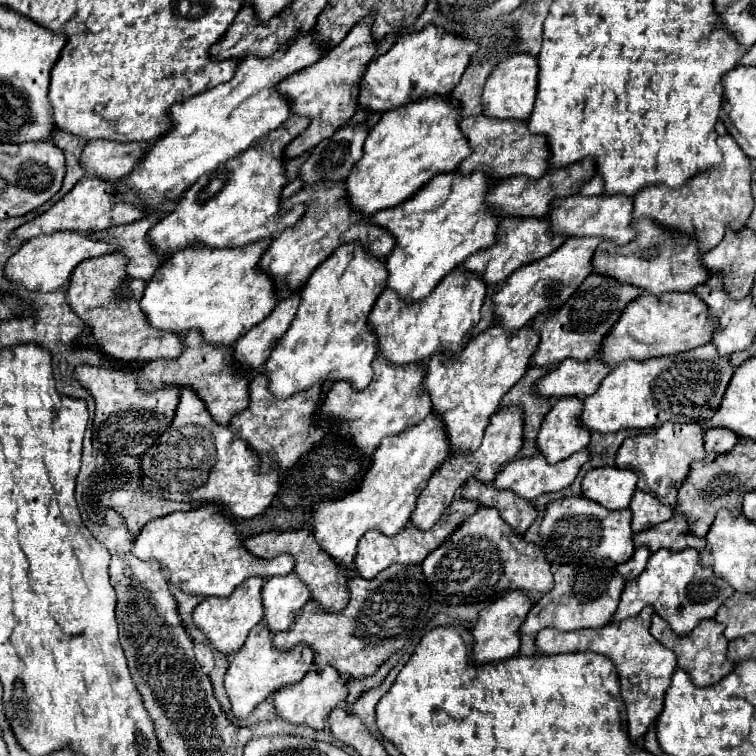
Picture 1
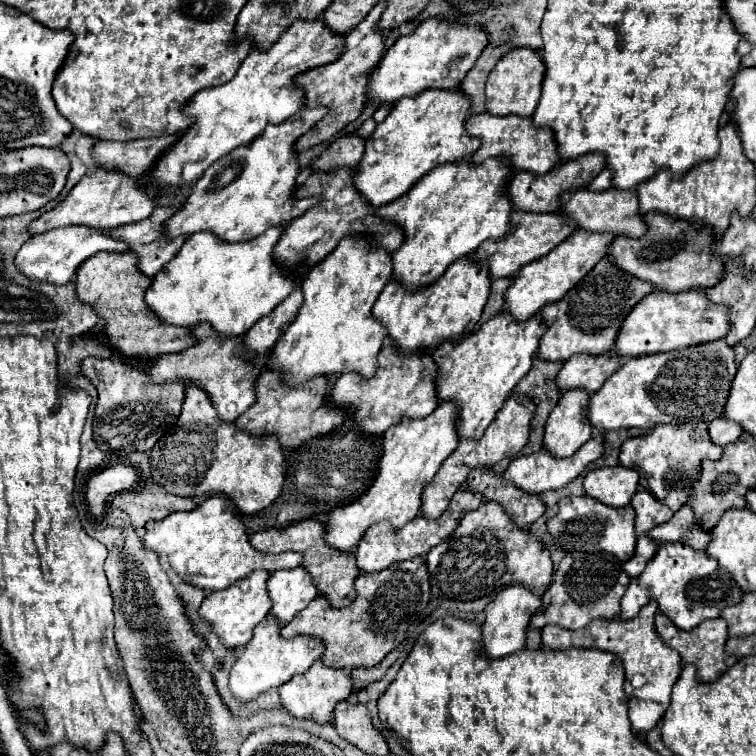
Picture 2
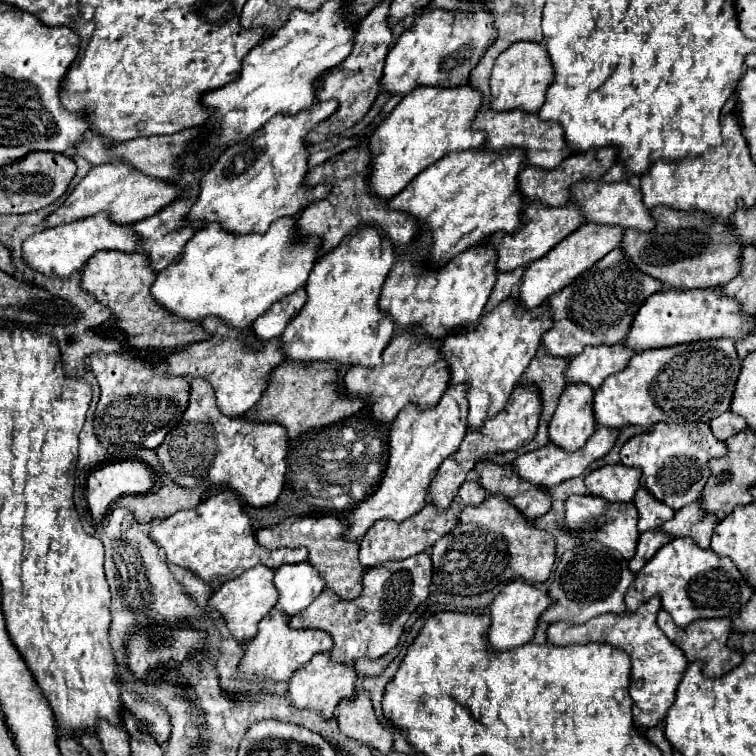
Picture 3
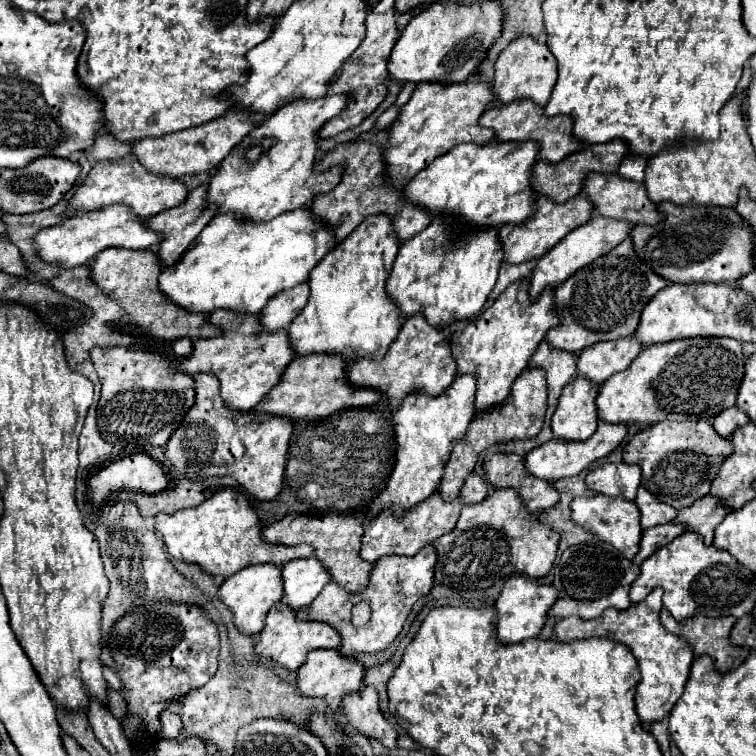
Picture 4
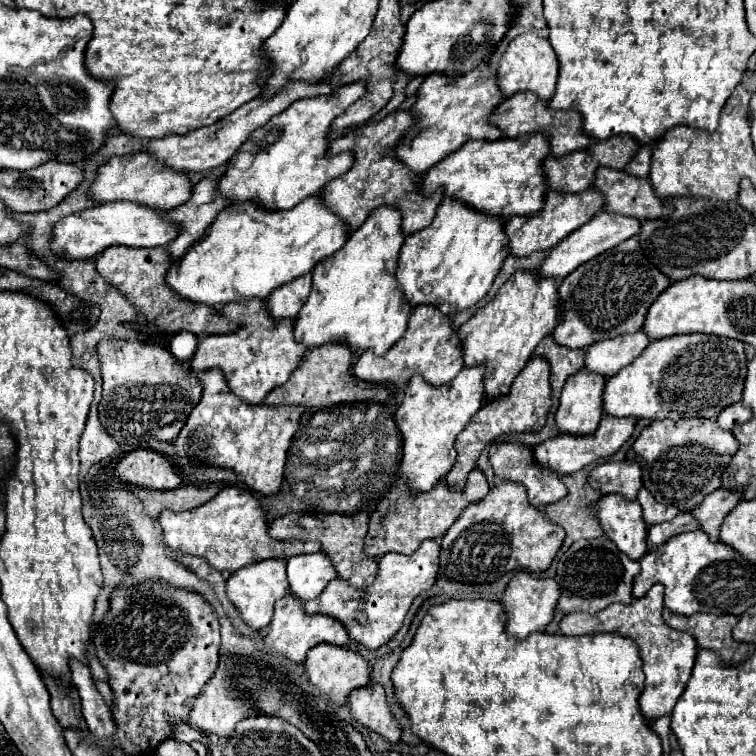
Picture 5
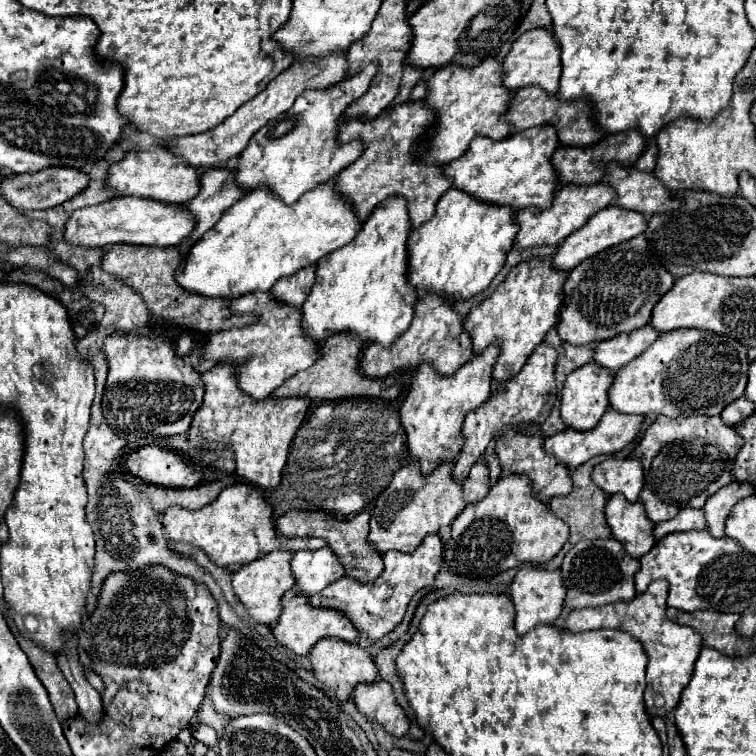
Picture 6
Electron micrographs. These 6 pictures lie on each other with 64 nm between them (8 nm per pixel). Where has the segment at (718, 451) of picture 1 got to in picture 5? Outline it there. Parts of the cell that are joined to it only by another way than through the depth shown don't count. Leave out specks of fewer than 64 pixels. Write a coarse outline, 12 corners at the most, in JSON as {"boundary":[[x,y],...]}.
{"boundary":[[740,402],[724,408],[718,416],[722,430],[748,422],[750,408]]}

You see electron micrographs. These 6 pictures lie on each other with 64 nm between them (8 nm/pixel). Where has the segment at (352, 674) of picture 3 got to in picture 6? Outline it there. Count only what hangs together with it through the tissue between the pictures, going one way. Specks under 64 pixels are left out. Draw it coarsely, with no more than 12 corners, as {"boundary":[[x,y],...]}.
{"boundary":[[320,640],[312,672],[338,702],[374,682],[376,666],[358,644]]}

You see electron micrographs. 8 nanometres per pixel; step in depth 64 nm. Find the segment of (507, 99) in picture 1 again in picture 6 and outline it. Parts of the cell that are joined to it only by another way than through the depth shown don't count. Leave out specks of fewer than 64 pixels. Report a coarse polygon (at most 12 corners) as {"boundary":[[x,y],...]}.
{"boundary":[[548,30],[524,32],[502,62],[510,92],[554,96],[560,48]]}

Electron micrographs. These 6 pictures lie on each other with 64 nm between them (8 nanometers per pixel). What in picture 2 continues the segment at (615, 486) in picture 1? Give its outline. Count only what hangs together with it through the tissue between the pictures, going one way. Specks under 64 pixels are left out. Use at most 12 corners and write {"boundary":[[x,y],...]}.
{"boundary":[[624,466],[590,470],[584,492],[612,508],[630,504],[638,472]]}

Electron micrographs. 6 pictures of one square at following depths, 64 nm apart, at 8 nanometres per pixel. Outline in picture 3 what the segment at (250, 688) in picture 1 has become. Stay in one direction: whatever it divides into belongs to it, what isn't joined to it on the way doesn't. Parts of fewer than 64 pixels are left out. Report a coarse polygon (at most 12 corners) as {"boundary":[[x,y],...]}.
{"boundary":[[278,608],[238,664],[244,682],[282,682],[332,638],[290,630]]}

